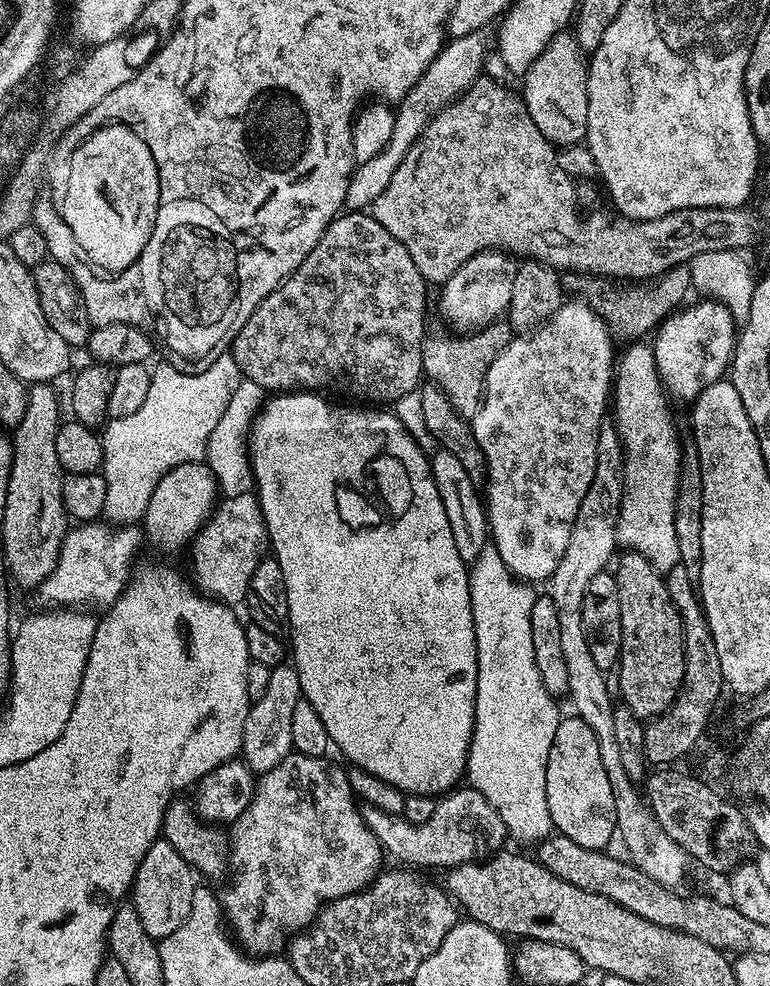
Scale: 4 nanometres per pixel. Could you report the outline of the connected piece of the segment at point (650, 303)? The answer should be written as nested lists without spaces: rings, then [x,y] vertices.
[[[687,266],[671,268],[663,276],[657,276],[655,280],[641,283],[639,286],[629,286],[612,278],[591,274],[569,275],[566,284],[569,289],[572,287],[576,291],[573,293],[579,299],[589,304],[604,319],[611,335],[617,341],[624,340],[623,342],[635,341],[643,337],[640,336],[643,332],[651,333],[661,320],[677,311],[689,299],[688,292],[693,291],[690,270]]]

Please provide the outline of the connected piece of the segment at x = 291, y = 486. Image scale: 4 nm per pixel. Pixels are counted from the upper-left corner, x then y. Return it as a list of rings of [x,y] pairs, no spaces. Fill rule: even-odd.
[[[282,392],[265,399],[261,409],[256,414],[248,433],[248,462],[252,466],[254,481],[254,495],[260,504],[264,525],[268,531],[271,555],[275,556],[278,566],[282,566],[282,578],[286,582],[286,602],[290,610],[290,660],[298,674],[300,695],[314,706],[318,718],[326,726],[326,734],[330,734],[335,751],[340,751],[349,761],[349,765],[366,770],[370,774],[378,774],[382,782],[390,782],[390,786],[398,786],[407,795],[422,794],[423,796],[439,797],[449,790],[455,789],[461,783],[468,767],[468,747],[472,745],[472,731],[476,721],[476,687],[478,686],[478,658],[472,657],[476,648],[476,635],[474,634],[474,614],[470,606],[470,586],[468,585],[469,565],[458,554],[458,546],[454,546],[454,534],[450,531],[450,522],[446,518],[446,510],[442,507],[442,498],[438,495],[438,486],[434,486],[432,461],[429,453],[423,452],[416,445],[414,437],[408,433],[408,428],[395,416],[392,410],[372,410],[376,412],[359,412],[356,408],[343,408],[340,404],[327,404],[323,395],[315,392]]]

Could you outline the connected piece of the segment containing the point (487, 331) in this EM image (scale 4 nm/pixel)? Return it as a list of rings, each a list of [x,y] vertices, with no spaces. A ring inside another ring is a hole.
[[[500,318],[495,323],[477,328],[467,334],[451,335],[429,335],[425,339],[422,354],[424,376],[443,390],[450,406],[460,416],[471,418],[480,409],[480,402],[484,398],[486,374],[490,370],[494,358],[498,358],[498,354],[502,354],[502,350],[506,350],[506,346],[513,340],[514,329],[507,319]]]

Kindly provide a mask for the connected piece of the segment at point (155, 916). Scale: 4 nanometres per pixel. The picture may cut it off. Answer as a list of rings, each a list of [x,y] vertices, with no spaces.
[[[155,840],[150,850],[146,850],[146,858],[142,858],[130,889],[130,903],[138,910],[138,918],[142,918],[142,926],[152,940],[159,942],[166,939],[170,934],[174,934],[174,930],[178,930],[178,926],[182,926],[182,922],[186,922],[186,918],[190,918],[190,902],[194,902],[194,890],[197,886],[197,873],[192,865],[182,858],[182,854],[178,854],[178,850],[174,850],[168,840]]]

